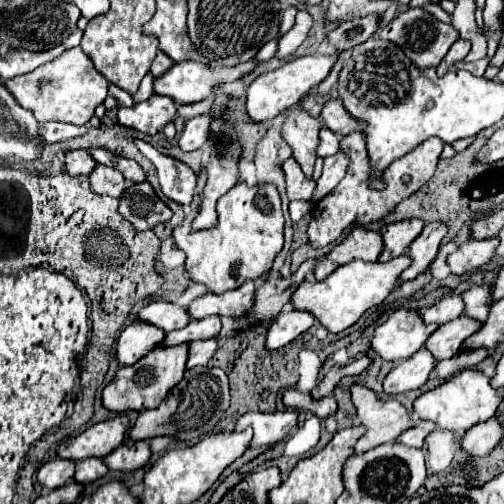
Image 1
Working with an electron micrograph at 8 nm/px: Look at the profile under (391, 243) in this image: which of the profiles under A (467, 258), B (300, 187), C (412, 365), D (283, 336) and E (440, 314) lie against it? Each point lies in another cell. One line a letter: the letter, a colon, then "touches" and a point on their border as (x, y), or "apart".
A: apart
B: apart
C: apart
D: apart
E: apart

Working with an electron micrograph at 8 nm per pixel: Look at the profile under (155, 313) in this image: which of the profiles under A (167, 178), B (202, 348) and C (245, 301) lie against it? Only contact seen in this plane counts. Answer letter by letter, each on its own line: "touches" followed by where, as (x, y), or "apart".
A: apart
B: apart
C: touches (187, 312)

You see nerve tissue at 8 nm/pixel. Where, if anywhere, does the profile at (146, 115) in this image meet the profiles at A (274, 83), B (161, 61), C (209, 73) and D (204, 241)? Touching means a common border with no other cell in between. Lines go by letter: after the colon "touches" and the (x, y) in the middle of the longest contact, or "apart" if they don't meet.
A: apart
B: apart
C: touches (167, 97)
D: apart

